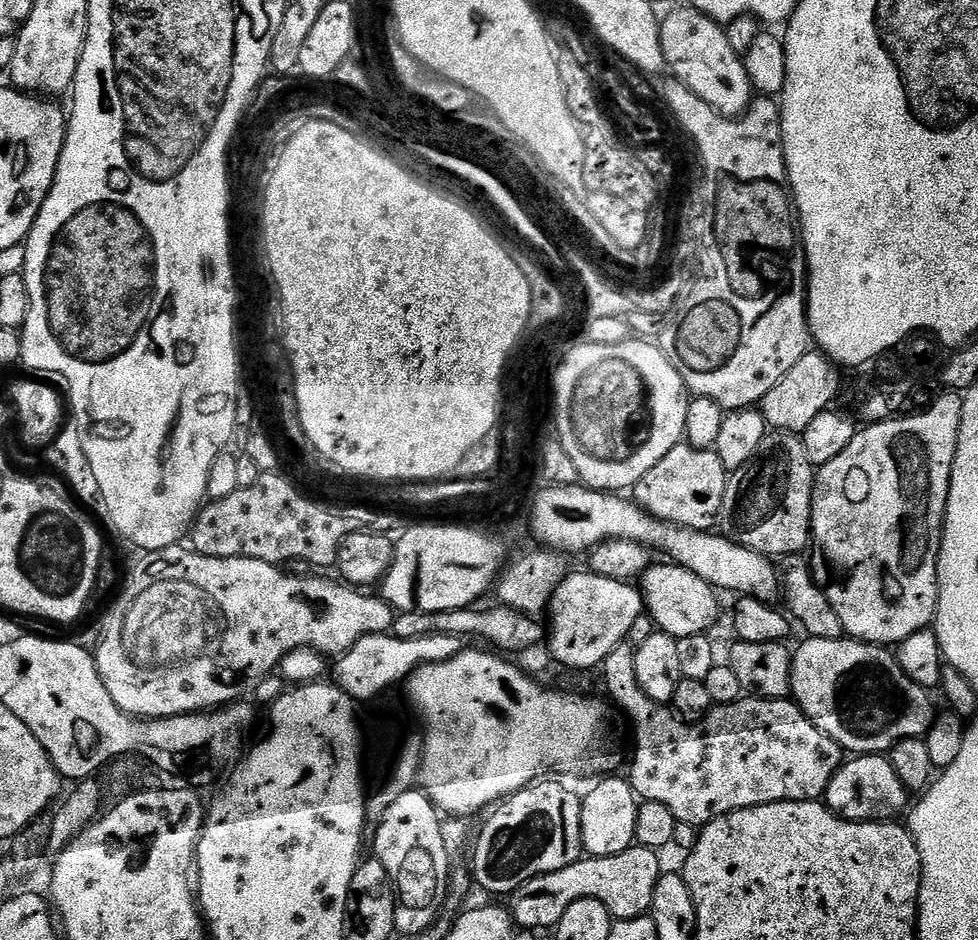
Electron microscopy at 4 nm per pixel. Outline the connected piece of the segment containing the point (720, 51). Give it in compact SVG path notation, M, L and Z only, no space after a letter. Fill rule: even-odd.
M694 6L676 8L660 20L660 41L665 65L671 75L681 80L702 102L724 116L742 116L754 99L754 89L746 74L741 53L730 46L727 31L712 17Z

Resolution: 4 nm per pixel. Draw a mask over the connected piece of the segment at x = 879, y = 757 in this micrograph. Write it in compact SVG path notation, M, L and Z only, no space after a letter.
M856 754L845 759L830 786L824 791L823 803L831 812L845 820L861 822L892 822L904 807L909 807L910 793L908 787L898 778L894 766L884 754Z

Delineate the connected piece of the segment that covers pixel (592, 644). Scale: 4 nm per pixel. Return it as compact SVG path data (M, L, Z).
M585 570L585 572L569 571L564 581L554 590L552 603L549 604L546 613L546 644L551 651L551 659L556 664L565 664L568 668L599 669L606 657L619 644L627 641L634 618L645 615L645 612L644 595L641 594L639 587L623 580L600 576L591 570Z

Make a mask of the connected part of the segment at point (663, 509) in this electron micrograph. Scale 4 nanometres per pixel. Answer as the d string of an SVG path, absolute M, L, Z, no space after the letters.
M681 442L636 483L634 500L659 520L706 532L717 527L729 475L729 469L722 466L722 458L718 458L716 451L692 448L687 442Z

